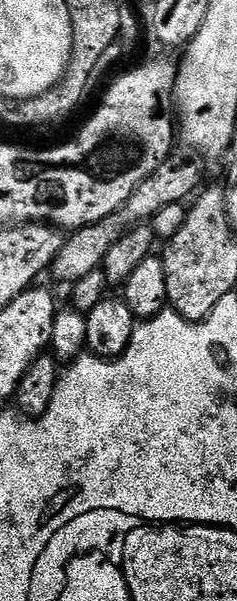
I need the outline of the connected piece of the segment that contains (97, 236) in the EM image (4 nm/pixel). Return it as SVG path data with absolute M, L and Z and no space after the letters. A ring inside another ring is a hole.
M168 163L162 165L157 171L153 171L153 175L149 175L149 179L139 184L137 191L129 195L127 202L116 213L109 215L104 221L97 222L96 225L86 225L83 229L74 230L64 240L53 266L56 279L74 283L81 280L83 276L89 275L90 272L98 270L103 264L109 247L122 233L126 233L127 230L135 228L140 223L150 222L162 208L169 207L170 204L184 204L187 201L186 197L190 198L200 188L199 180L202 177L202 171L195 165Z

